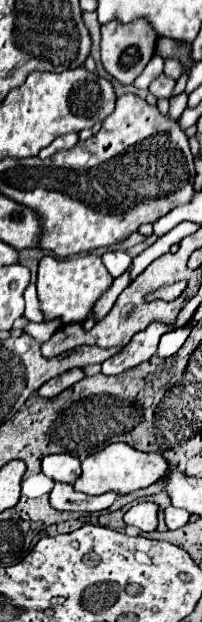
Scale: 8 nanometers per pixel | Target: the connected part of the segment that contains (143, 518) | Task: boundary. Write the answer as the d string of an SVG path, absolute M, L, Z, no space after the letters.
M142 501L142 503L136 503L132 505L126 515L124 515L124 521L126 525L134 525L138 527L140 531L154 531L156 525L158 525L158 505L152 503L152 501Z

